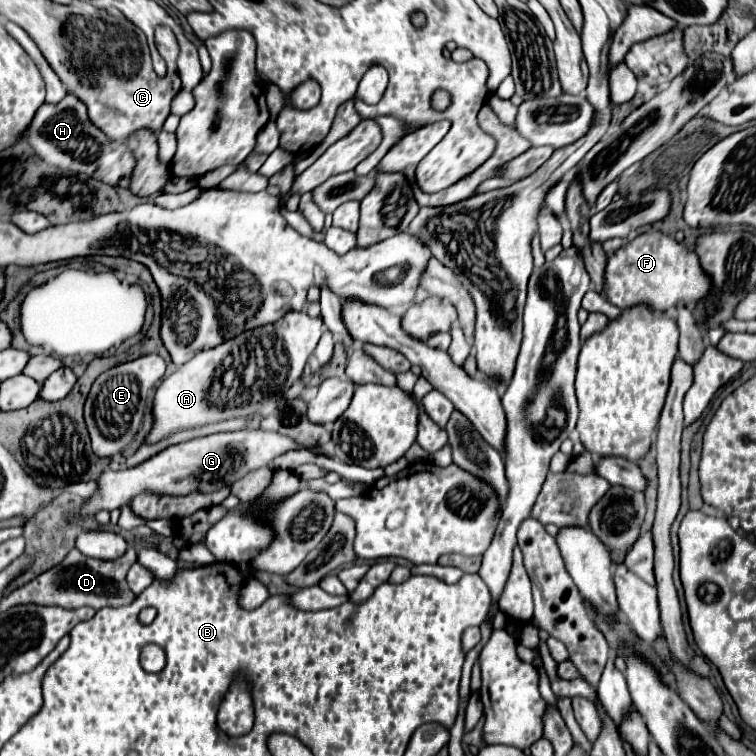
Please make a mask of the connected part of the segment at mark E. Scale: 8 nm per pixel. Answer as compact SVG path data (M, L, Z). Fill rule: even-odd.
M145 355L129 363L121 363L103 375L95 379L87 403L85 403L85 423L93 441L93 451L99 457L119 455L137 435L145 405L147 405L147 393L151 387L155 387L163 377L163 359L159 355Z

